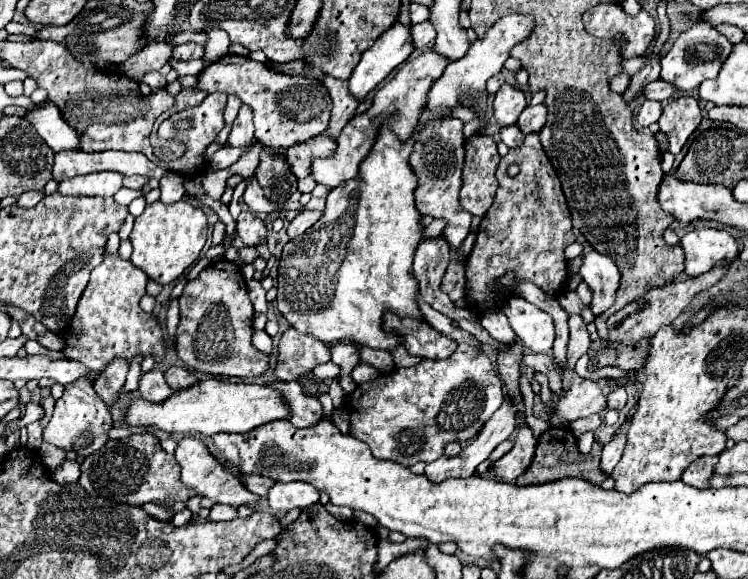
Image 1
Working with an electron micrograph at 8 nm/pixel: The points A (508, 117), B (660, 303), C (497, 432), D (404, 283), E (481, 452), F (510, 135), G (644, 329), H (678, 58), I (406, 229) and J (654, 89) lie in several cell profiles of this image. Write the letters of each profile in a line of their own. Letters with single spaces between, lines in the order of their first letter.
A
B G
C E
D I
F
H
J

